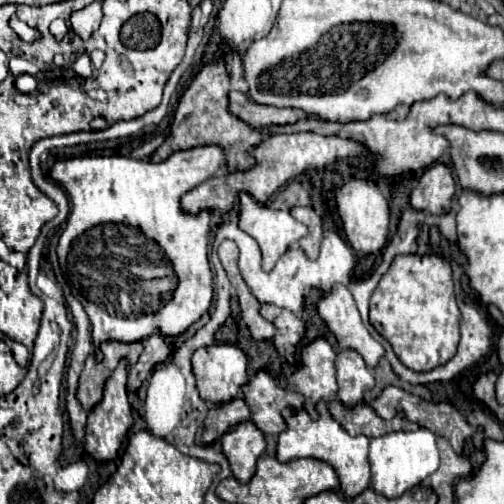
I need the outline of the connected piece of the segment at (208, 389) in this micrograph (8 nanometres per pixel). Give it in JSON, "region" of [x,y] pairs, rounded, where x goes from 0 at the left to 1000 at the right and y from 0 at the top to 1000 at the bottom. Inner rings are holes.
{"region":[[[425,683],[389,694],[381,706],[381,738],[389,746],[389,770],[397,778],[397,790],[421,802],[444,802],[468,790],[476,782],[476,770],[492,758],[488,722],[492,722],[488,702],[460,683],[440,683],[440,687]]]}

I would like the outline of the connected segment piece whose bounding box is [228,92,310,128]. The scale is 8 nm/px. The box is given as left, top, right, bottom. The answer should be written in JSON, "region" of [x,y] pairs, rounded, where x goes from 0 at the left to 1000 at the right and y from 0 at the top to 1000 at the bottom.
{"region":[[[456,183],[456,226],[476,234],[480,242],[488,242],[500,254],[524,254],[536,246],[579,246],[595,234],[615,234],[607,222],[599,218],[583,218],[583,214],[540,214],[540,210],[516,210],[500,198],[492,198],[492,190],[484,183]]]}

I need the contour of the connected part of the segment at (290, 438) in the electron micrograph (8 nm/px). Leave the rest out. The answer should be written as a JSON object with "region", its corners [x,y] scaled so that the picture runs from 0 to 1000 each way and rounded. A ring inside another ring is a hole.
{"region":[[[647,798],[627,802],[631,833],[619,833],[607,813],[579,821],[571,810],[563,813],[563,833],[571,837],[571,853],[552,865],[552,897],[548,909],[556,917],[575,917],[587,909],[627,909],[651,917],[675,952],[675,980],[694,992],[714,980],[734,960],[734,921],[730,921],[730,869],[726,865],[690,865],[687,853],[655,825]]]}

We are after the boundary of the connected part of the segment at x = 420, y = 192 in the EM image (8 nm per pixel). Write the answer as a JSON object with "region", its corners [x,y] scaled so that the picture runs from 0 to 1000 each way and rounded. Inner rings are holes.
{"region":[[[861,325],[853,329],[829,369],[813,385],[813,405],[825,417],[845,417],[853,425],[889,425],[897,389],[901,389],[901,353],[889,329]]]}

